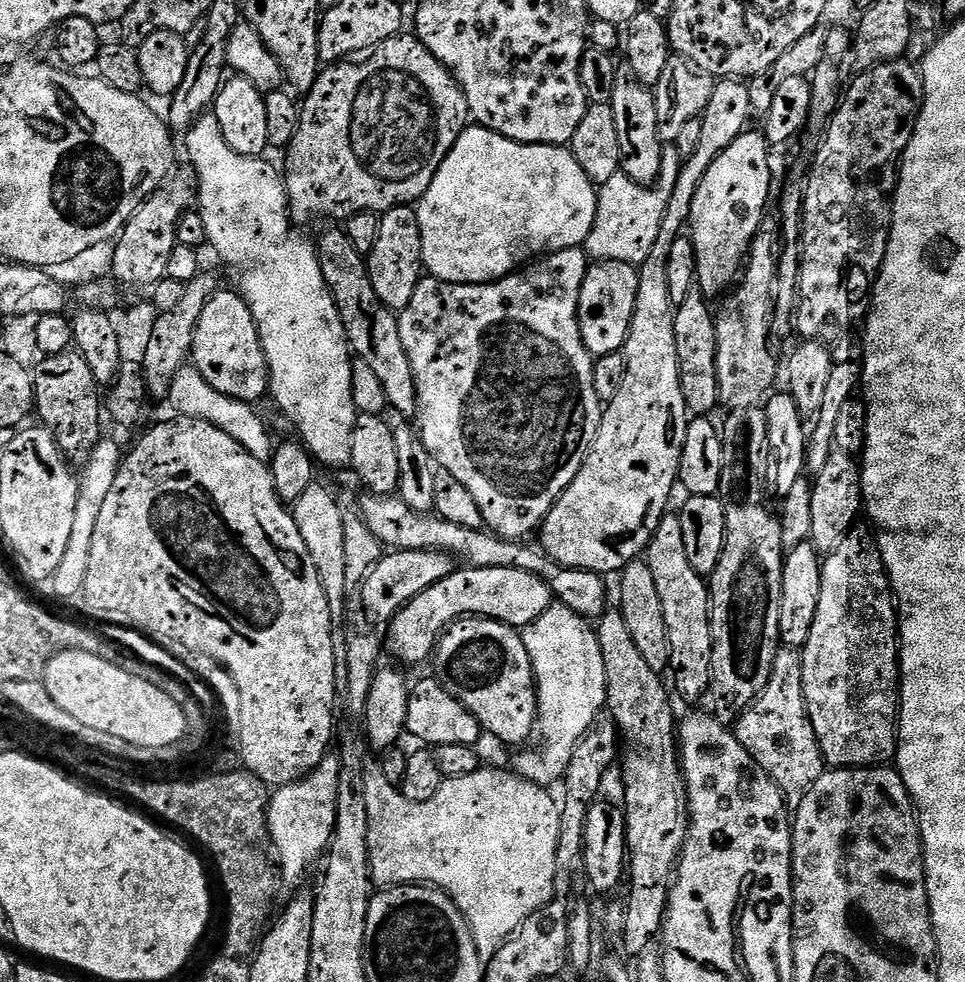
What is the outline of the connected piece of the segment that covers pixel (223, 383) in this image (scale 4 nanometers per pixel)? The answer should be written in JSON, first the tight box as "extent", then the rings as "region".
{"extent":[191,290,269,402],"region":[[[217,290],[204,303],[191,337],[191,363],[196,363],[195,371],[218,394],[249,402],[257,402],[269,395],[268,363],[260,345],[260,335],[248,304],[239,291]]]}

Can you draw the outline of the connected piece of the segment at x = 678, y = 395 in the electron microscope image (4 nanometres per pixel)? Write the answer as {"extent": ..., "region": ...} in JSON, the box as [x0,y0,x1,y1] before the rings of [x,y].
{"extent":[538,155,684,574],"region":[[[667,155],[661,159],[660,173],[654,187],[639,184],[626,175],[617,174],[603,181],[598,188],[596,217],[582,247],[593,261],[617,260],[623,264],[639,266],[636,301],[622,349],[622,382],[614,398],[607,401],[605,408],[608,409],[596,428],[596,437],[592,440],[592,449],[589,450],[584,465],[575,469],[572,481],[560,495],[560,499],[552,505],[538,528],[539,547],[562,568],[580,568],[584,572],[601,574],[619,573],[647,549],[652,538],[652,523],[665,516],[667,508],[664,507],[668,504],[668,495],[672,492],[672,484],[674,488],[678,480],[680,450],[677,441],[672,441],[672,431],[676,428],[676,408],[684,408],[684,399],[680,390],[674,346],[674,304],[673,301],[668,301],[668,252],[673,244],[668,240],[656,240],[656,234],[664,215],[660,202],[671,198],[679,178],[675,158]]]}

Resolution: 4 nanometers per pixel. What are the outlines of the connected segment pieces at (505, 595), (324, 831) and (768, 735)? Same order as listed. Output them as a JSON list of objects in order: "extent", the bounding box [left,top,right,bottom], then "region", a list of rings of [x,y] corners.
[{"extent":[386,567,550,664],"region":[[[457,567],[442,582],[434,582],[410,603],[402,605],[391,617],[386,636],[386,652],[404,664],[420,664],[431,657],[441,632],[452,623],[467,615],[486,616],[523,630],[546,611],[550,603],[548,584],[526,570],[513,568]]]},{"extent":[267,755,342,880],"region":[[[325,755],[324,760],[304,779],[277,787],[271,793],[267,810],[268,835],[271,847],[278,857],[278,868],[283,879],[284,876],[288,880],[302,879],[307,874],[308,867],[327,853],[332,842],[332,831],[336,827],[336,794],[342,763],[339,755],[332,755]]]},{"extent":[734,650,826,794],"region":[[[780,650],[772,660],[772,673],[767,673],[766,683],[761,687],[760,693],[755,700],[739,713],[740,720],[734,727],[734,735],[745,752],[751,756],[761,772],[764,772],[776,783],[781,792],[785,794],[803,793],[811,784],[826,771],[826,761],[820,752],[816,741],[816,735],[812,729],[812,723],[808,717],[808,711],[804,705],[804,691],[800,685],[800,661],[797,653],[792,650]]]}]

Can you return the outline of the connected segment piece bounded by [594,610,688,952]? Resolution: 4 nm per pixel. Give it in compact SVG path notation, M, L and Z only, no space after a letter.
M608 610L603 613L599 617L598 623L595 625L594 631L596 633L596 637L598 638L598 646L602 650L602 662L604 663L604 666L606 668L606 686L608 687L608 703L606 705L607 711L610 713L612 711L612 715L610 715L610 720L615 724L615 728L617 733L622 737L622 758L624 754L624 804L622 803L622 811L624 814L624 843L626 845L626 876L627 876L627 884L628 884L628 904L626 903L626 907L623 909L623 925L622 925L622 932L624 932L624 940L626 943L628 943L628 948L632 952L640 952L643 950L644 947L647 946L648 943L653 943L654 937L659 933L660 925L664 921L664 913L666 911L666 903L668 899L669 889L666 887L666 885L669 883L670 875L672 872L672 867L677 863L678 857L680 855L680 849L684 846L684 838L688 833L688 822L687 822L687 799L688 799L688 789L684 783L684 777L682 775L682 766L680 762L678 761L678 738L677 738L677 717L672 717L672 704L670 701L668 701L668 692L666 689L664 689L664 684L660 679L662 679L661 673L655 672L650 666L646 666L646 660L642 658L640 654L638 654L638 648L634 646L634 640L630 638L630 632L626 630L626 624L624 622L624 619L622 618L620 612L618 610Z

